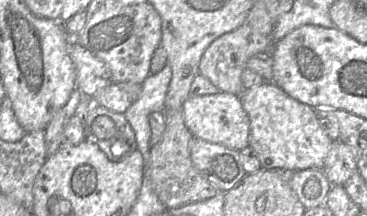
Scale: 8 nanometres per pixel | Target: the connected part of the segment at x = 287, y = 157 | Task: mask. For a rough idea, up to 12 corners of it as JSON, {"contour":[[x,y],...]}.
{"contour":[[273,82],[244,90],[262,169],[323,170],[333,141]]}

